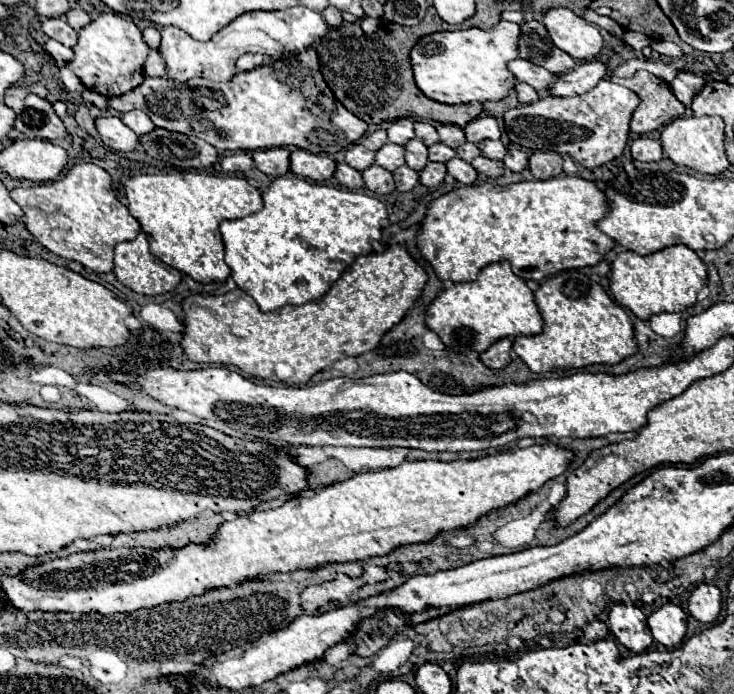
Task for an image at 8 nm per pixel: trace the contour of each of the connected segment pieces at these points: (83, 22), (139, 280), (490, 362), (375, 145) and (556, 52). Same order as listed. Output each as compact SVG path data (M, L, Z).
M77 8L77 10L69 10L69 12L65 14L65 18L67 18L67 22L69 22L75 30L81 30L83 26L87 26L87 24L91 22L89 14L87 14L85 10L81 10L81 8Z
M143 232L131 242L115 246L115 276L127 288L157 296L173 290L181 282L181 272L159 262L151 252Z
M503 338L503 340L495 342L489 350L485 350L481 354L481 362L489 368L505 368L511 362L511 358L509 358L511 346L513 346L513 342L509 338Z
M379 128L379 130L375 130L373 134L365 134L361 140L359 140L359 144L363 144L363 146L367 146L369 150L373 150L373 152L377 152L381 146L385 146L389 140L387 140L387 132L383 130L383 128Z
M525 20L521 24L519 56L557 76L575 68L575 60L551 42L545 26L539 20Z

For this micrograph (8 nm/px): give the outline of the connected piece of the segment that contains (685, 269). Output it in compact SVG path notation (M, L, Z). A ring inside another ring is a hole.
M677 244L649 256L619 252L611 262L609 290L617 304L629 308L639 320L649 320L653 314L683 312L687 306L695 304L697 292L703 288L705 280L707 272L701 258L691 248Z

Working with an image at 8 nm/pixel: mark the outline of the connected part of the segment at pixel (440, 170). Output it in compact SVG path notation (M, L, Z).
M429 162L421 172L419 172L419 182L423 184L423 186L429 186L429 188L433 188L433 186L439 186L443 180L445 180L445 176L447 176L447 168L445 168L445 164L439 164L439 162Z

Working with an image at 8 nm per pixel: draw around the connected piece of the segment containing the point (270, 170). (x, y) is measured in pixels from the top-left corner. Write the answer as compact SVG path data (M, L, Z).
M271 148L271 150L257 150L251 154L255 160L255 166L269 176L285 176L289 174L289 148Z

